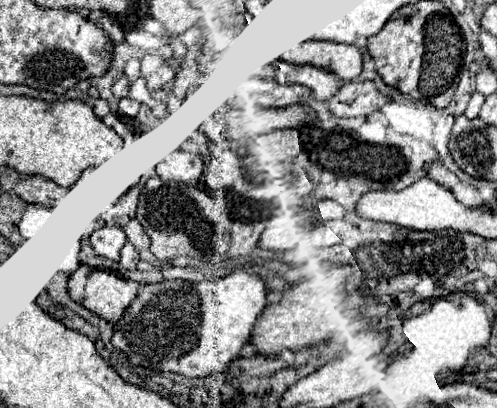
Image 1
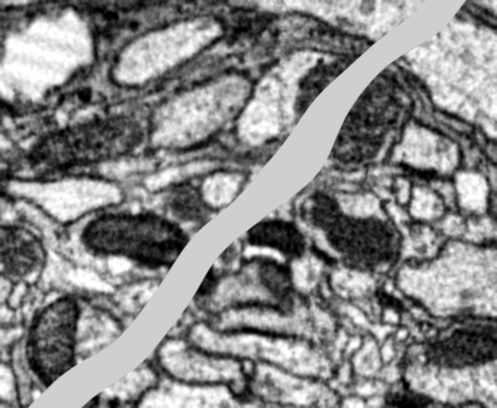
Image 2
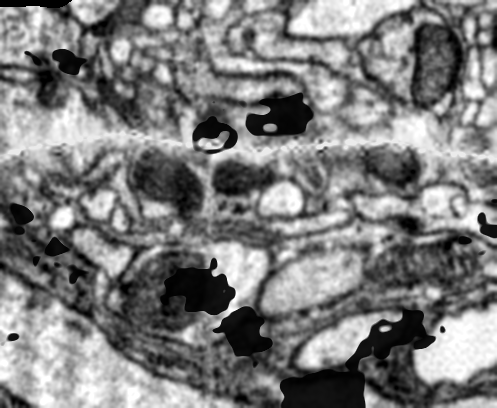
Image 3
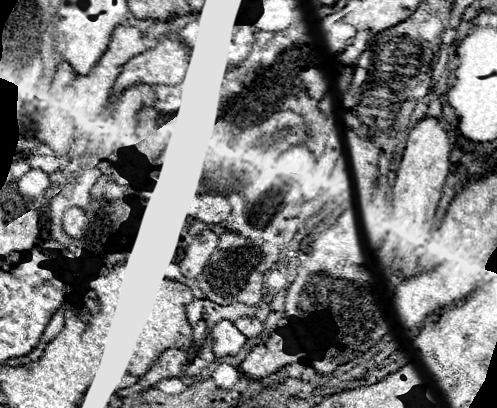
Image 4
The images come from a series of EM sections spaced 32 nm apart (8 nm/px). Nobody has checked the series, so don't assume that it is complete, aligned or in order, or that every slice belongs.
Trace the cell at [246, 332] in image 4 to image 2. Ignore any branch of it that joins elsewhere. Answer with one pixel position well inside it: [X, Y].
[401, 187]

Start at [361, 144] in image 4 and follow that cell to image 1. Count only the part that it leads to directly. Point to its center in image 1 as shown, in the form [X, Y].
[314, 310]

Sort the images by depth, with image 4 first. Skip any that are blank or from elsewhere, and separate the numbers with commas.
4, 3, 1, 2

